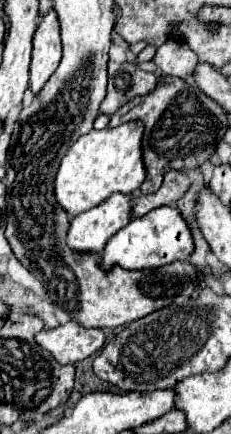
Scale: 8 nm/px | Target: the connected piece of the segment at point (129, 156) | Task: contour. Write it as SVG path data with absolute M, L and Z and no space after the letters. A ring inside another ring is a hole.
M127 122L115 128L91 130L81 136L63 156L55 176L55 196L67 214L81 214L101 204L113 192L135 192L145 180L143 164L143 122Z

